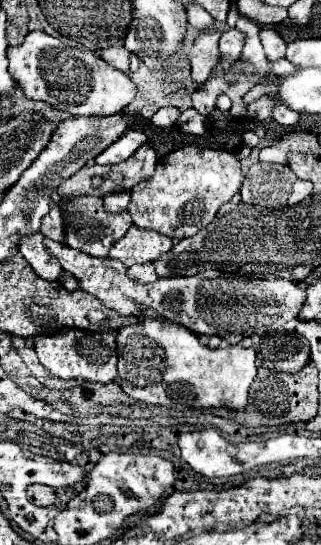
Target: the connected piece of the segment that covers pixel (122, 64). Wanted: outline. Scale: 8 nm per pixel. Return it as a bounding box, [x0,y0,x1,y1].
[98,46,130,72]

